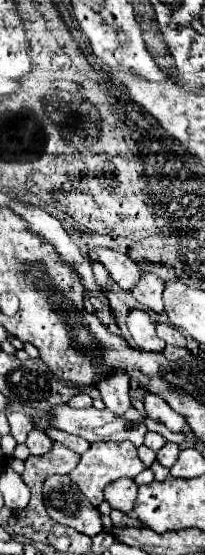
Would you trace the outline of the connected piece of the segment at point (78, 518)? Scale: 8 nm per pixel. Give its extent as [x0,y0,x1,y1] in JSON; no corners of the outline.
[45,475,103,537]

